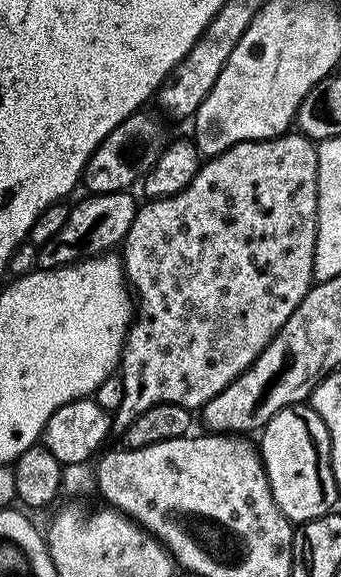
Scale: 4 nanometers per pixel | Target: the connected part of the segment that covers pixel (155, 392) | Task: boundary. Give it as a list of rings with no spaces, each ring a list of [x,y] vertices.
[[[288,131],[282,137],[270,137],[264,141],[246,141],[245,143],[237,143],[233,147],[229,147],[224,153],[218,153],[215,157],[206,158],[200,164],[197,175],[193,175],[193,179],[189,183],[189,187],[185,187],[177,195],[172,197],[157,197],[147,199],[142,202],[135,210],[135,218],[133,219],[133,227],[129,227],[127,232],[127,240],[121,246],[121,260],[123,262],[123,274],[127,276],[128,286],[137,296],[137,316],[134,318],[131,328],[128,330],[127,339],[123,343],[123,355],[121,358],[121,376],[125,383],[125,399],[121,399],[121,407],[117,407],[113,414],[113,425],[116,430],[125,431],[127,428],[139,418],[145,411],[149,411],[149,407],[160,405],[161,403],[173,403],[174,405],[183,405],[186,409],[192,411],[202,410],[203,406],[209,402],[225,387],[229,387],[229,383],[236,381],[241,374],[249,368],[254,361],[259,358],[263,348],[269,344],[271,340],[279,334],[279,328],[287,322],[293,315],[293,311],[301,303],[301,299],[305,299],[305,295],[315,281],[315,236],[319,230],[319,176],[317,175],[317,167],[319,166],[319,150],[316,142],[308,137],[303,136],[298,131]]]

